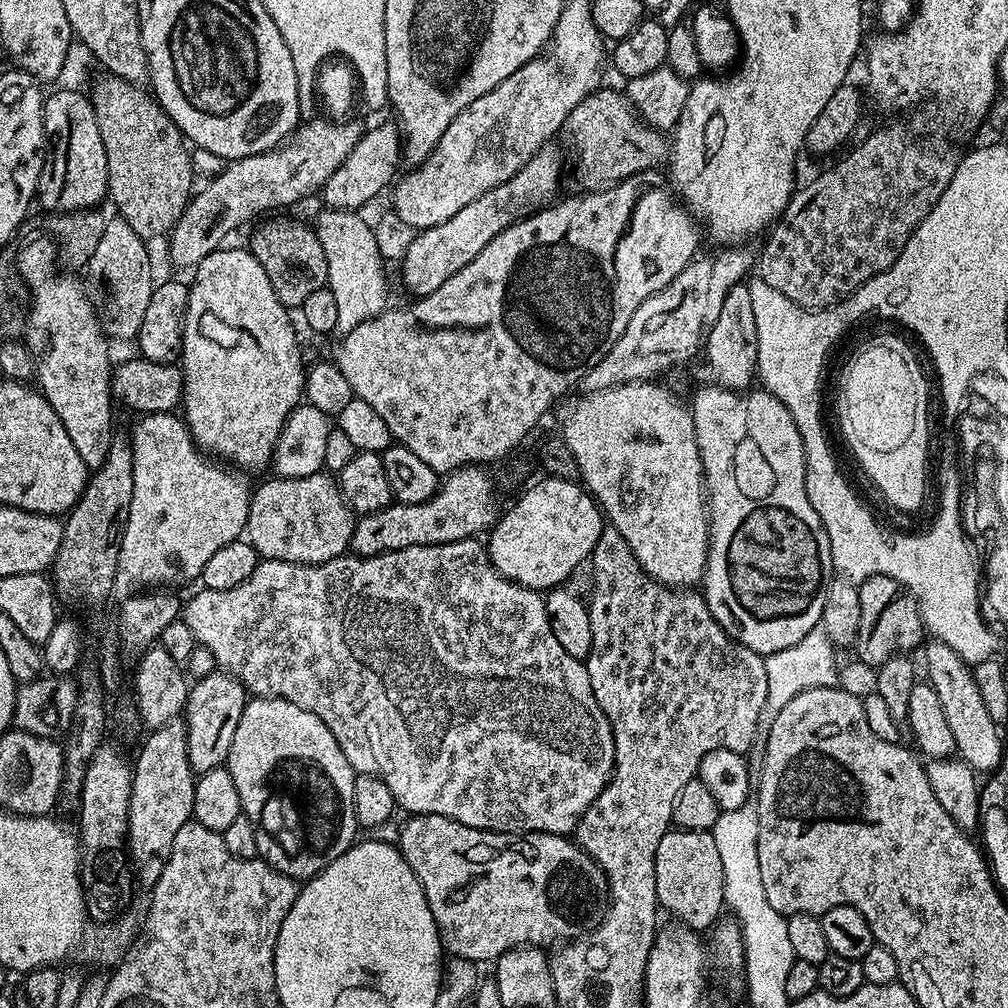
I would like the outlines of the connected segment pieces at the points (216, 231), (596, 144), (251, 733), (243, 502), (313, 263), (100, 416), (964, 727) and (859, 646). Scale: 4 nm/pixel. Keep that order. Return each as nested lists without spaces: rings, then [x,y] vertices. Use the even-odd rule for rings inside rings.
[[[316,116],[301,123],[291,138],[278,148],[270,152],[263,152],[254,156],[247,156],[241,160],[233,160],[225,163],[215,176],[207,181],[204,189],[197,191],[192,199],[188,201],[186,210],[182,218],[172,227],[170,235],[167,237],[168,256],[172,259],[172,264],[176,268],[195,269],[197,264],[202,262],[211,252],[216,251],[225,243],[224,240],[239,224],[247,222],[251,216],[256,216],[268,210],[284,208],[290,206],[310,195],[315,191],[321,191],[330,175],[342,166],[351,150],[357,145],[364,133],[364,126],[350,120],[344,124],[338,120],[331,120]]]
[[[607,86],[588,93],[574,110],[570,110],[562,132],[568,135],[576,180],[581,189],[590,192],[598,192],[639,172],[659,169],[670,151],[669,141],[664,141],[665,133],[650,127],[633,108],[627,95],[620,93],[619,96]]]
[[[257,696],[249,699],[248,705],[242,710],[242,718],[238,718],[238,727],[234,730],[234,742],[230,742],[230,754],[226,761],[226,767],[230,778],[234,778],[234,786],[238,789],[240,811],[250,818],[250,822],[256,828],[259,859],[265,860],[271,868],[276,868],[297,882],[307,882],[320,873],[327,864],[334,862],[334,858],[346,854],[346,850],[351,848],[357,839],[354,782],[358,773],[350,766],[346,754],[342,754],[342,746],[338,746],[338,738],[334,738],[334,734],[330,734],[326,722],[322,722],[322,718],[318,718],[318,714],[310,714],[310,710],[302,710],[302,706],[294,706],[294,702],[286,702],[282,698],[273,696]]]
[[[150,412],[137,420],[140,421],[130,431],[134,454],[134,498],[130,498],[130,518],[122,534],[112,587],[112,596],[116,598],[123,597],[129,590],[160,590],[172,586],[168,584],[199,581],[210,557],[222,550],[222,546],[230,546],[230,542],[245,535],[252,498],[250,484],[248,488],[248,480],[244,477],[247,475],[214,462],[211,455],[197,448],[187,424],[179,415]]]
[[[276,220],[273,224],[264,224],[252,236],[250,250],[258,262],[262,262],[262,270],[266,270],[266,278],[270,278],[270,286],[278,294],[278,298],[289,310],[299,309],[314,294],[314,290],[325,287],[328,283],[328,263],[322,250],[322,242],[318,242],[315,227],[304,224],[291,224],[288,220]]]
[[[51,239],[48,240],[36,240],[26,245],[20,254],[20,272],[32,291],[32,305],[26,308],[22,339],[36,363],[34,380],[39,391],[44,393],[46,402],[54,406],[54,414],[62,418],[62,426],[66,426],[66,434],[70,434],[78,458],[82,458],[87,468],[95,470],[106,462],[114,435],[114,360],[108,357],[110,340],[83,286],[74,277],[56,272],[58,248]]]
[[[941,640],[925,643],[922,648],[923,652],[924,664],[928,667],[926,680],[942,701],[946,723],[950,725],[950,731],[954,734],[955,755],[966,761],[977,774],[993,773],[1003,760],[1006,745],[1000,741],[999,730],[1001,729],[998,723],[990,716],[985,703],[982,702],[978,680],[973,669],[965,660],[958,658],[958,654],[954,654],[954,650],[950,650],[950,646],[946,646],[946,642]]]
[[[871,576],[858,587],[862,602],[862,622],[858,626],[858,638],[854,645],[855,659],[878,666],[886,662],[886,658],[908,654],[913,651],[911,648],[921,647],[926,633],[920,617],[920,606],[900,587],[898,581],[891,580],[889,576]]]

